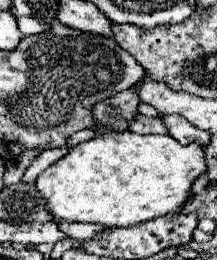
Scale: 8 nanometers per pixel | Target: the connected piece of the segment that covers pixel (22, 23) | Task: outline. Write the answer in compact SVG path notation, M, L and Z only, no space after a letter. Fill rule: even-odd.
M30 16L18 18L18 30L20 30L24 36L40 34L40 32L46 32L48 28L50 28L50 26L42 26L42 22L38 22L36 18L30 18Z

